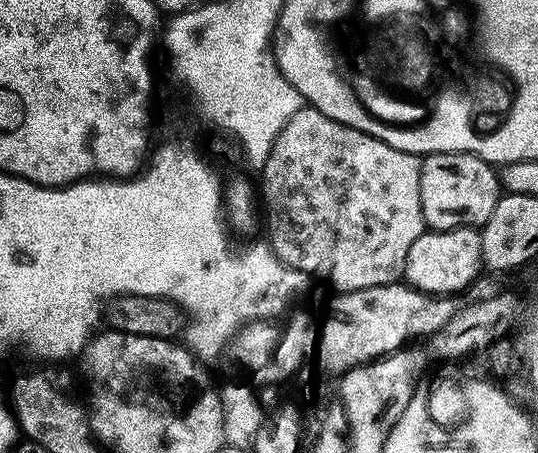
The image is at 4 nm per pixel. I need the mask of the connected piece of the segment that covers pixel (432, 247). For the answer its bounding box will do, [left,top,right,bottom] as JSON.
[406,230,485,296]

